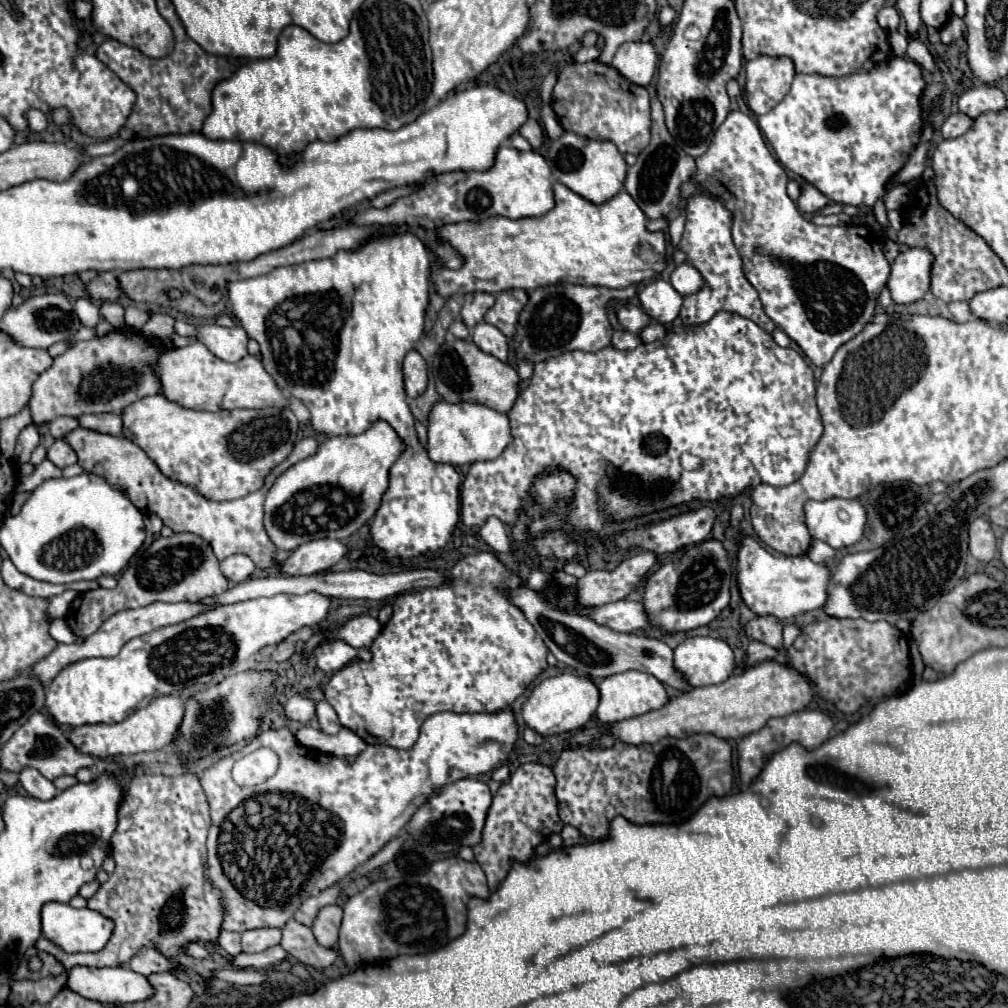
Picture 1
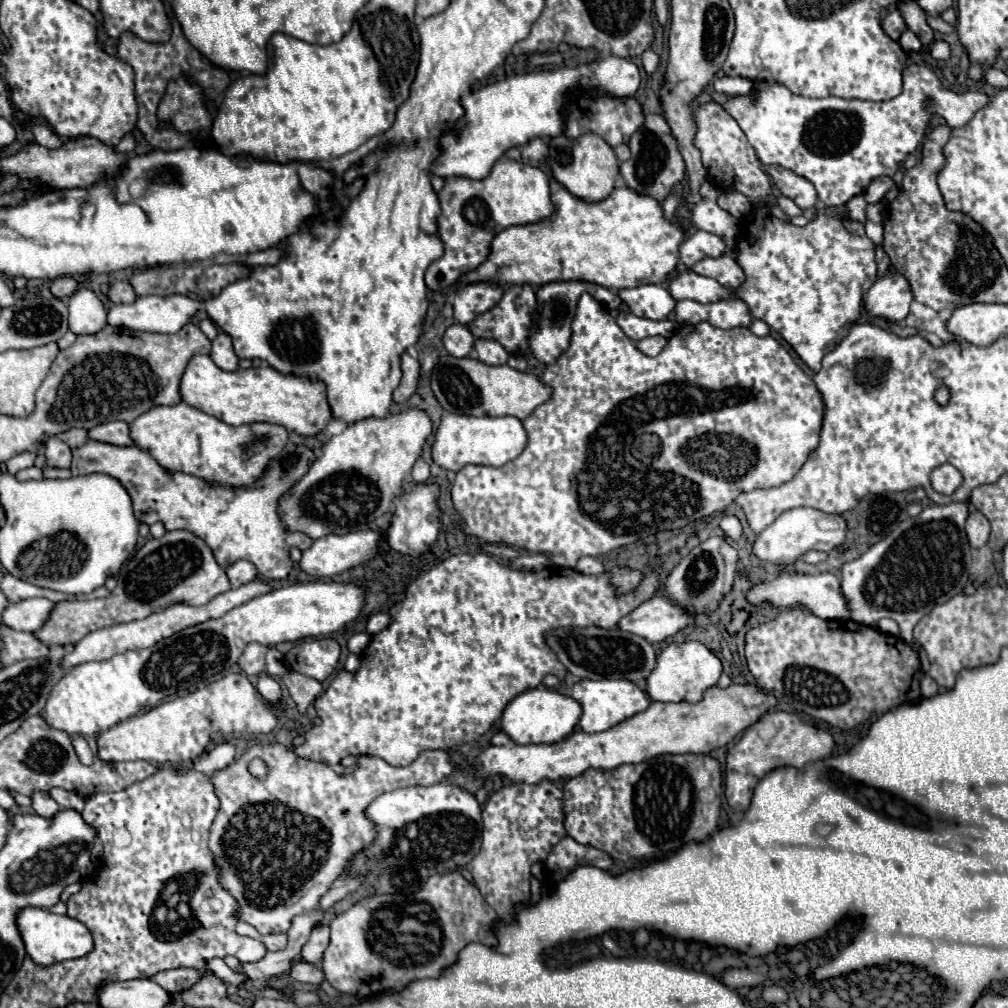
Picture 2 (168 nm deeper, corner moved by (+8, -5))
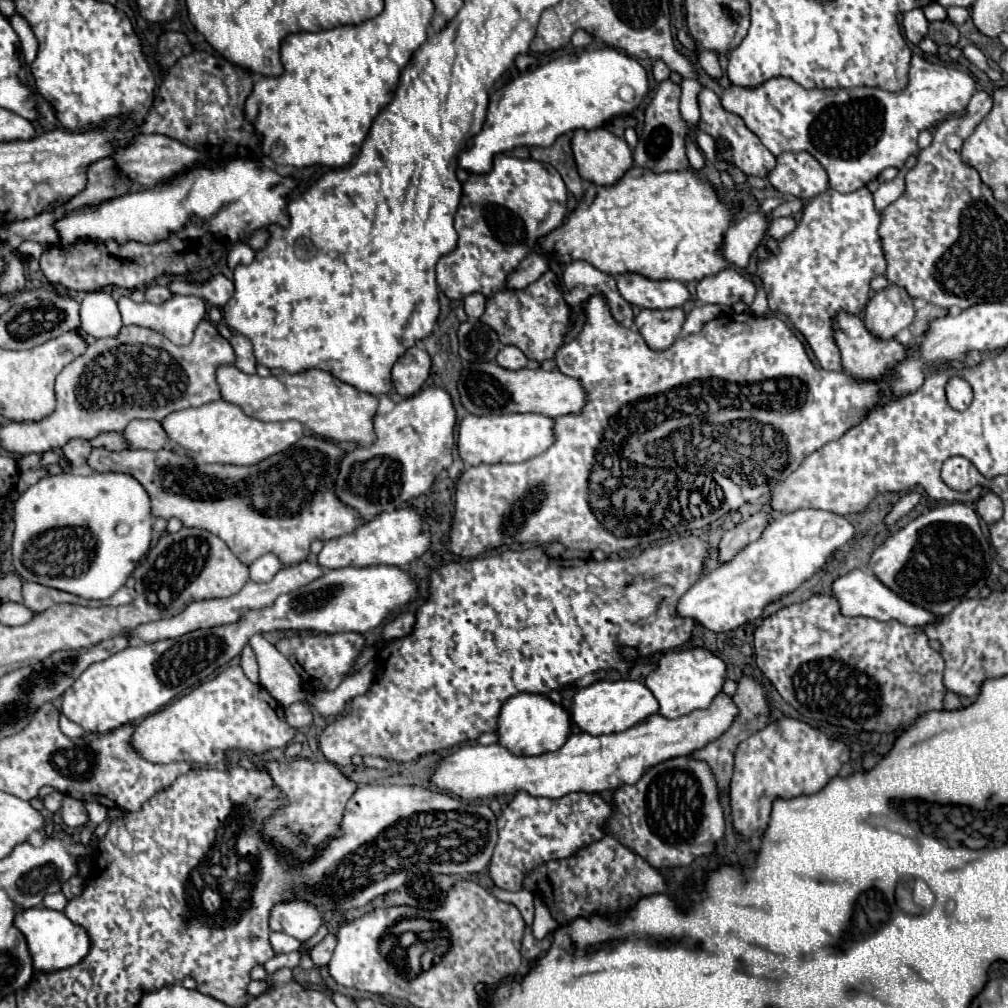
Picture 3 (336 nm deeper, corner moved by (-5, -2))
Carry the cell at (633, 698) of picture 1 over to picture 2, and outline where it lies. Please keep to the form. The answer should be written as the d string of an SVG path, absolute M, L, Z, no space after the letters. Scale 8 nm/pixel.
M584 679L572 687L572 697L582 705L584 713L582 713L578 725L586 733L606 731L606 729L614 727L616 723L630 719L632 715L636 715L640 711L646 711L650 705L648 695L638 685L634 685L632 681L626 681L626 679L602 679L602 681Z

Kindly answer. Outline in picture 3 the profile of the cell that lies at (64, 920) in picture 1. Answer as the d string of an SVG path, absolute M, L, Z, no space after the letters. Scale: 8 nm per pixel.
M35 906L35 908L21 910L15 916L13 924L27 940L27 950L31 954L35 972L55 972L55 970L75 966L89 952L87 932L81 926L73 924L63 912L49 910L49 908L43 908L43 906Z

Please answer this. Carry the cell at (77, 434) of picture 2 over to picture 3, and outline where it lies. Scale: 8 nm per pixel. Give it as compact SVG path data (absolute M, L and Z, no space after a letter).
M105 432L105 434L99 434L95 436L93 440L89 440L91 446L95 448L107 448L107 450L113 450L113 452L121 452L121 450L127 450L131 448L129 442L125 440L125 436L117 434L117 432Z

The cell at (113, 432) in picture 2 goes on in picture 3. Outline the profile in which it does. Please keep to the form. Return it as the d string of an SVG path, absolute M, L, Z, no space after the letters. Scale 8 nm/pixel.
M133 420L123 430L123 436L129 440L133 448L145 448L145 450L161 450L169 442L167 432L157 420Z

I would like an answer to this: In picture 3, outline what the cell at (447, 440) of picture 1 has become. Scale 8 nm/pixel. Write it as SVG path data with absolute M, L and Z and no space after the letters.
M491 414L491 416L465 416L459 424L459 456L465 464L499 464L499 462L525 462L543 454L555 440L555 420L541 414Z

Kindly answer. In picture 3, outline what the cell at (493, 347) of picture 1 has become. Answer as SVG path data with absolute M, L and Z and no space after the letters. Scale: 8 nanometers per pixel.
M503 346L497 354L497 364L505 370L521 370L527 366L527 356L517 346Z

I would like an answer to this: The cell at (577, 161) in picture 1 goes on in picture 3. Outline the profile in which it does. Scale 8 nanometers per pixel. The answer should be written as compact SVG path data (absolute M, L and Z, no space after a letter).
M595 128L595 130L575 130L571 138L573 158L577 164L579 174L585 180L591 180L597 186L609 186L615 184L631 166L633 166L633 154L627 142L607 128Z

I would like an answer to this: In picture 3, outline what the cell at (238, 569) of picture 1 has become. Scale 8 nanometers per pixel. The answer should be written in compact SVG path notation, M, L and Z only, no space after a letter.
M265 554L265 556L257 558L257 560L249 566L251 580L253 580L253 582L269 582L281 568L283 568L283 564L277 560L277 556Z

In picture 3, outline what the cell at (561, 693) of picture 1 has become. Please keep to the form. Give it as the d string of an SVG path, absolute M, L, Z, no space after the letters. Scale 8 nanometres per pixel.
M517 694L509 698L501 708L497 720L497 736L499 736L497 744L513 752L515 756L539 756L545 752L559 750L565 744L569 730L571 716L563 706L553 704L549 698L541 694Z

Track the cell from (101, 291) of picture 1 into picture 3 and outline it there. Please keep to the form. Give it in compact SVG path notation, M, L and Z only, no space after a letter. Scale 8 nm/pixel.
M153 284L153 286L149 286L149 288L145 290L145 298L147 298L147 302L161 304L161 302L173 298L173 292L171 292L167 286L157 286L157 284Z

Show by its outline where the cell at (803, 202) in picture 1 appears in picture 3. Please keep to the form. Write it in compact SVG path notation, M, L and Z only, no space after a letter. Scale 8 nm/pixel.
M783 152L777 166L767 174L769 184L781 194L811 200L829 188L827 172L809 152Z

